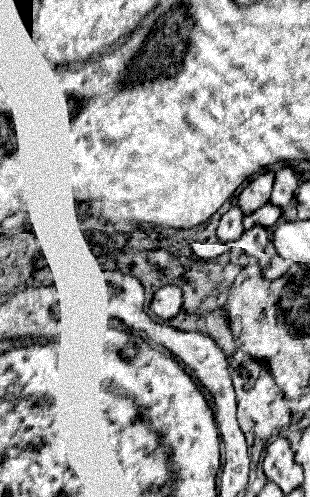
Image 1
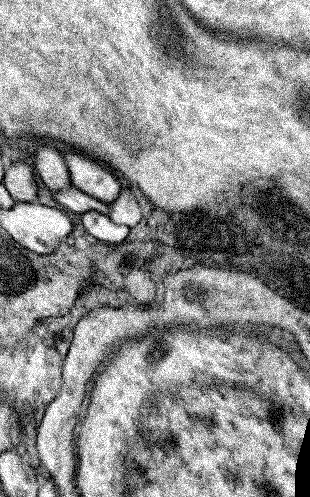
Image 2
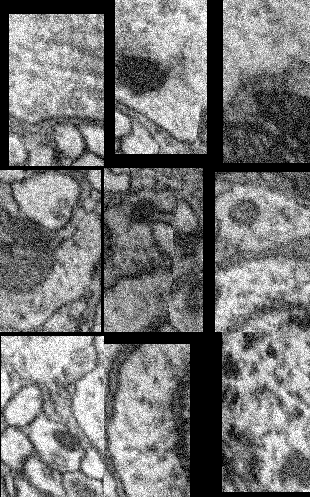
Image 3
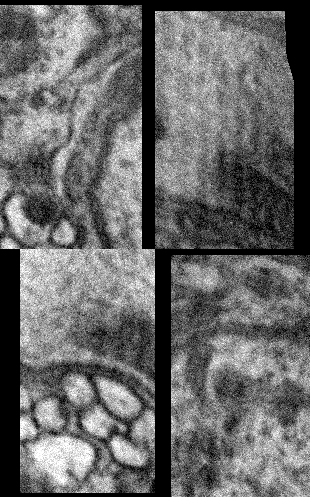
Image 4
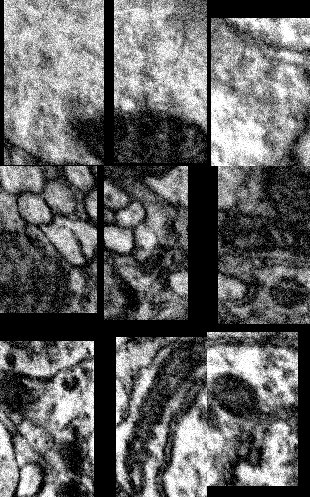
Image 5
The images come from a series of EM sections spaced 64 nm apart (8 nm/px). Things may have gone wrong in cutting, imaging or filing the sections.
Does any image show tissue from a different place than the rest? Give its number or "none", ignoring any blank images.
none

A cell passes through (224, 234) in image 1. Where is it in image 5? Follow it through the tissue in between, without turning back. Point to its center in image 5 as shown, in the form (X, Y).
(131, 217)

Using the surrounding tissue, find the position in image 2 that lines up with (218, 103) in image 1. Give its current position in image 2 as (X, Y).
(129, 77)

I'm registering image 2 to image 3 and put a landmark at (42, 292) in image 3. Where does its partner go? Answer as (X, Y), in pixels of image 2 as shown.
(23, 299)

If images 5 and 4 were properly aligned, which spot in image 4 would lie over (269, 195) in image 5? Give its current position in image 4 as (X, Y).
(220, 186)

